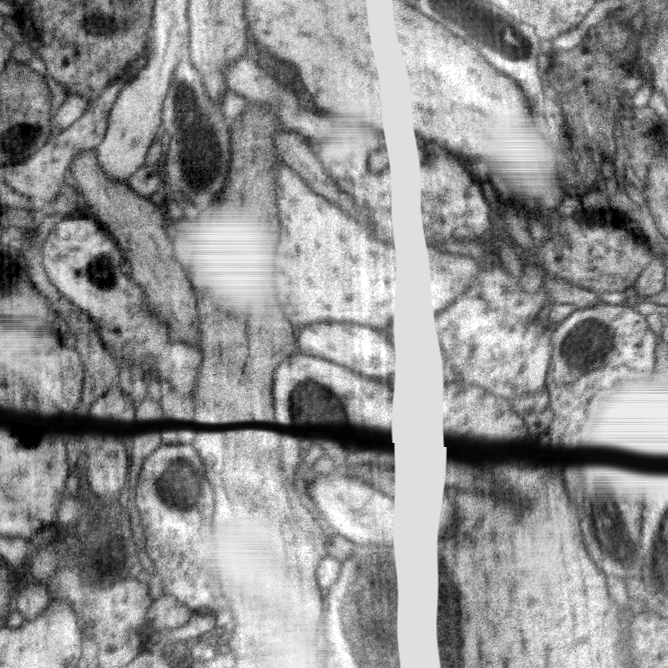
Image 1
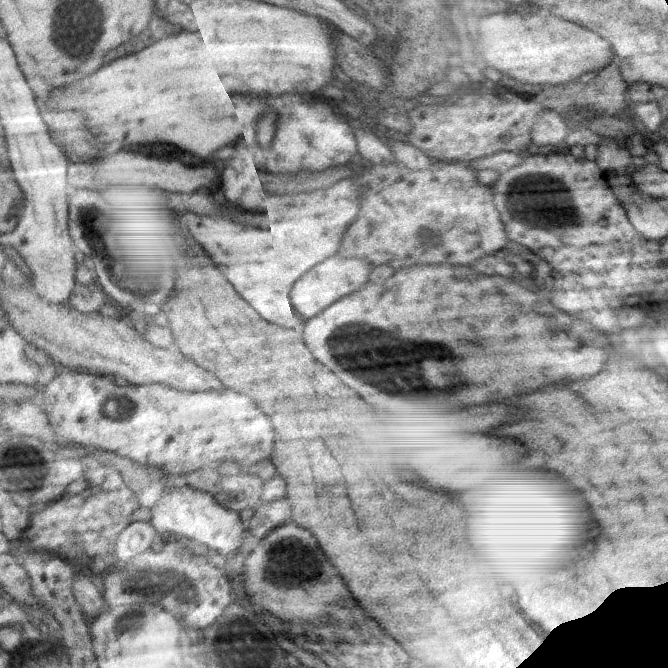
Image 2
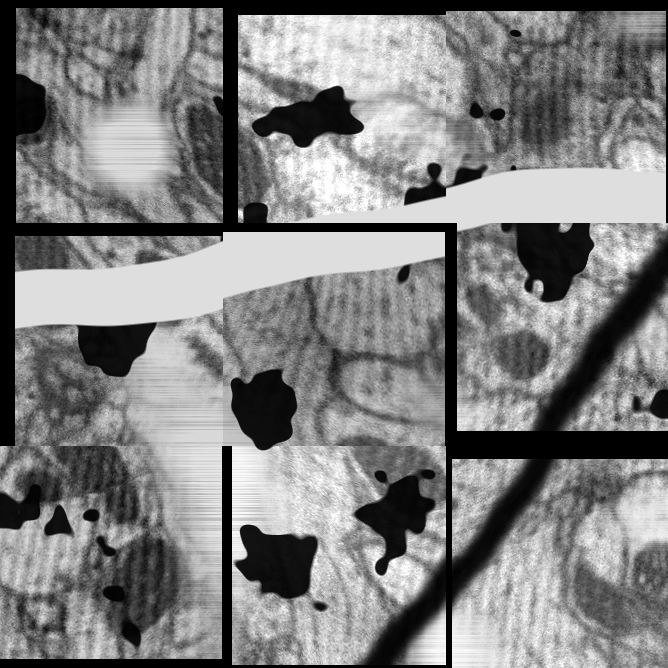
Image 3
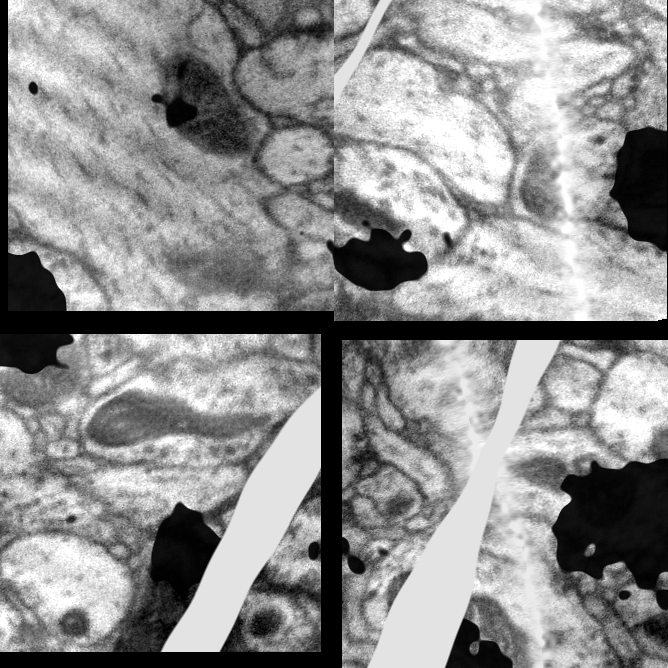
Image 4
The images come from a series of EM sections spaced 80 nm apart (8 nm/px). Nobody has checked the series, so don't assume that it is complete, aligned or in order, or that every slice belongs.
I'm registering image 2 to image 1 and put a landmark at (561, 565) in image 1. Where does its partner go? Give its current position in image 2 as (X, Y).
(667, 430)

